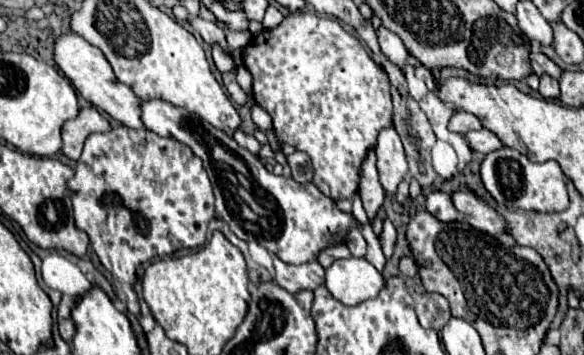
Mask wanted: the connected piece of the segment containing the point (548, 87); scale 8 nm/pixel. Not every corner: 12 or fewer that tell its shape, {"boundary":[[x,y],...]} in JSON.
{"boundary":[[541,76],[539,94],[547,100],[559,98],[559,82]]}

